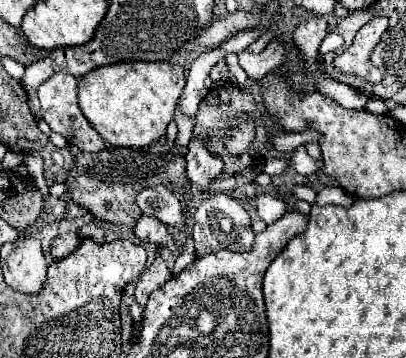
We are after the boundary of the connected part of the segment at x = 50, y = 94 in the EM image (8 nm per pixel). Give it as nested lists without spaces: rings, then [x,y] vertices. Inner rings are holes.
[[[55,73],[37,87],[37,93],[39,93],[39,101],[41,101],[41,115],[43,115],[45,123],[51,127],[51,131],[63,135],[69,143],[73,143],[81,151],[93,153],[93,151],[101,151],[101,147],[105,147],[101,135],[89,125],[89,121],[85,121],[85,117],[77,105],[77,77],[73,77],[69,73]]]

